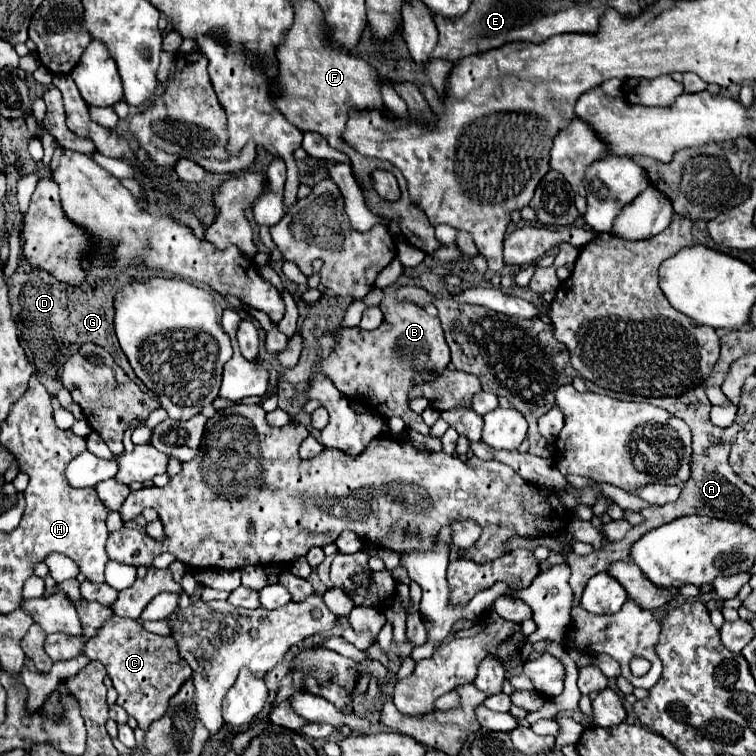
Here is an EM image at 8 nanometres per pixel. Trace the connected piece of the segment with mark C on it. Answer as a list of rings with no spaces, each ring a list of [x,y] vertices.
[[[117,615],[87,641],[85,655],[105,665],[117,691],[117,703],[127,711],[127,715],[137,719],[137,725],[143,731],[167,713],[169,699],[179,691],[181,683],[191,677],[191,667],[179,657],[177,643],[171,635],[153,635],[145,631],[141,623]]]

